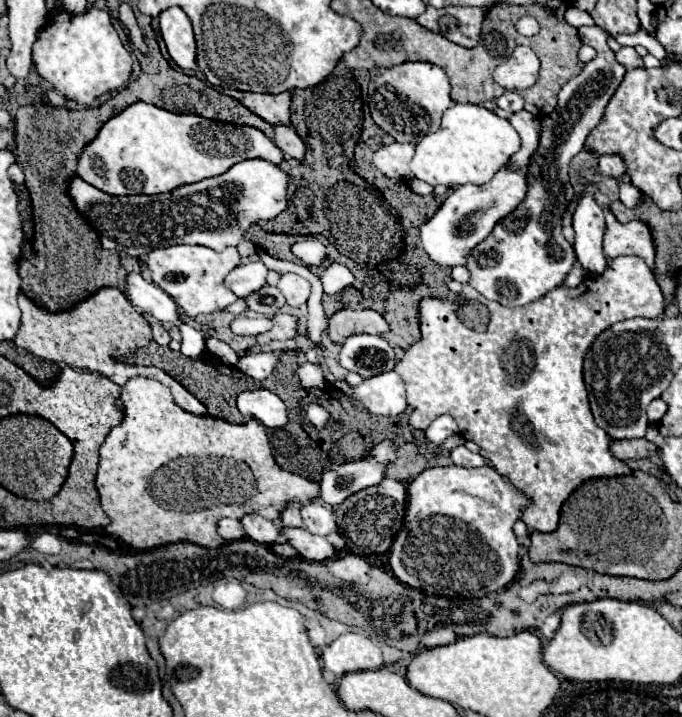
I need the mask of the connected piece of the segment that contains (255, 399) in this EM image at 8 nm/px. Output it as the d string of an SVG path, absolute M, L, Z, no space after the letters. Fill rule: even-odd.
M268 390L242 392L238 396L238 410L244 416L260 420L266 428L282 428L288 422L284 402Z

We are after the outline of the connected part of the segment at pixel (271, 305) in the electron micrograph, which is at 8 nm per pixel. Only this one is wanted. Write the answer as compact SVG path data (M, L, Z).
M264 286L264 288L256 290L256 292L252 292L246 298L246 302L248 302L248 310L266 314L268 318L272 318L286 304L286 300L280 294L280 290L278 288L272 288L272 286Z

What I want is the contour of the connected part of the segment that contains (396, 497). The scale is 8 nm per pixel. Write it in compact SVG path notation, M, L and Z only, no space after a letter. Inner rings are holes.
M386 478L378 486L360 490L334 508L336 522L340 528L338 534L342 538L348 538L346 546L358 556L382 554L392 546L396 534L402 528L404 514L406 514L406 500L408 500L406 482L392 480L392 478Z

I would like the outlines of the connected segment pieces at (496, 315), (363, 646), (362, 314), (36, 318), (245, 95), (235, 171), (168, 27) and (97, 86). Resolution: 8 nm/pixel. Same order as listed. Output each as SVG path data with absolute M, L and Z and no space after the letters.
M618 256L618 258L612 258L608 260L608 266L606 270L600 274L600 276L586 276L584 282L580 282L580 286L576 288L568 288L568 286L558 286L554 288L552 292L548 292L546 296L542 296L540 300L532 302L532 304L526 304L526 306L518 306L518 308L506 308L498 302L492 302L492 300L486 300L480 292L476 292L470 284L462 284L462 298L466 300L478 300L478 302L484 302L490 310L490 326L484 334L480 332L474 332L470 328L466 328L466 324L456 316L456 304L454 302L448 302L448 300L440 300L440 298L422 298L420 300L420 332L422 332L422 338L412 344L408 350L406 350L406 356L396 364L396 374L404 380L406 384L406 394L408 394L408 406L412 406L412 414L410 414L410 424L414 428L420 428L420 430L426 430L430 426L430 422L434 422L438 416L442 414L450 414L458 428L460 428L460 434L462 438L466 440L472 440L480 446L484 458L492 464L492 468L506 476L510 480L512 486L516 486L526 498L530 498L530 504L522 510L522 516L520 520L530 528L530 530L538 530L538 532L552 532L556 530L558 526L558 512L560 512L560 506L562 502L572 494L574 488L578 488L584 480L590 480L590 478L602 478L602 476L620 476L620 474L630 474L630 468L620 462L618 458L614 458L608 450L610 446L610 438L608 434L604 434L604 430L594 422L592 418L592 412L590 412L590 404L588 404L588 392L586 392L586 386L584 386L584 378L582 378L582 364L584 364L584 354L588 352L588 348L592 346L592 342L596 340L596 336L600 332L604 332L608 326L620 322L620 320L628 320L628 318L636 318L636 316L642 316L642 318L658 318L662 316L664 312L664 296L652 276L652 270L644 264L642 258L636 258L636 256Z
M358 632L342 634L338 640L324 648L320 658L324 668L336 676L360 670L378 670L384 664L378 644L370 636Z
M340 310L330 318L328 336L334 344L342 344L352 334L378 334L388 330L386 320L376 310Z
M100 288L96 294L90 294L86 300L76 302L72 310L60 310L60 314L52 314L50 310L36 306L36 302L32 302L30 298L24 298L24 292L18 296L18 304L22 310L22 326L14 338L14 344L24 348L26 352L48 362L62 362L72 368L98 372L118 386L124 386L126 380L132 376L154 378L172 390L174 402L182 410L196 416L208 414L206 406L202 406L200 400L196 400L182 384L178 384L174 378L170 378L162 370L152 366L148 368L130 366L116 360L118 356L130 356L134 350L152 342L148 320L126 300L126 296L118 288Z
M224 90L226 96L236 98L242 102L250 112L260 116L264 122L272 126L290 126L290 102L292 102L292 92L282 92L282 94L252 94L252 92L238 92L238 90Z
M244 160L220 176L152 196L110 196L80 176L72 176L68 196L84 220L88 222L90 218L90 226L104 248L144 258L152 250L172 244L200 244L216 252L222 252L226 246L238 246L252 224L272 220L286 210L286 188L288 176L280 166L266 160Z
M180 6L160 12L160 34L170 58L184 70L196 68L196 40L190 18Z
M88 6L80 16L68 12L54 14L52 22L38 34L32 60L44 80L78 104L92 104L98 96L122 88L132 72L132 56L112 26L110 14L96 6Z

